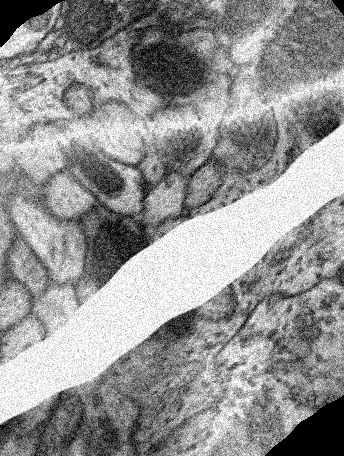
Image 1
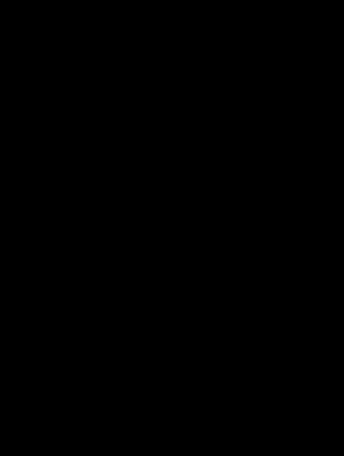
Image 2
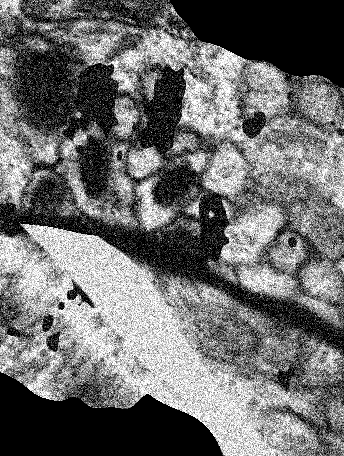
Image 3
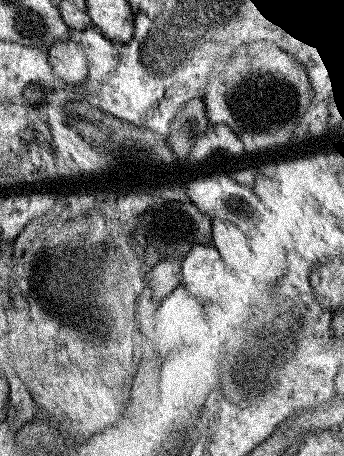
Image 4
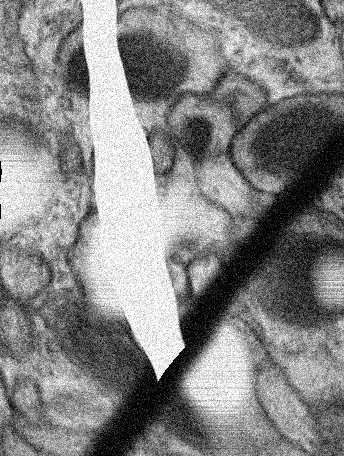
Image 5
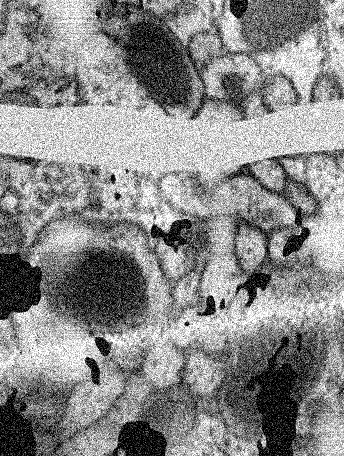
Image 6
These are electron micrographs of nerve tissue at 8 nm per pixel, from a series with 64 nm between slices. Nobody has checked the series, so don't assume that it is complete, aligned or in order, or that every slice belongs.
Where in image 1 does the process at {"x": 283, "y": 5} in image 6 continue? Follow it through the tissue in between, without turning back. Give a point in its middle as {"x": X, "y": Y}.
{"x": 188, "y": 69}

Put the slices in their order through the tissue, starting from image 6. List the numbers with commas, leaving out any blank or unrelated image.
6, 5, 4, 3, 1

